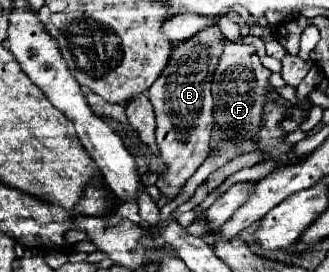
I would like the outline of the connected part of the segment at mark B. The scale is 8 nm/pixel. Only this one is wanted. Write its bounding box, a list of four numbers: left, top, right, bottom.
[146,26,226,200]

